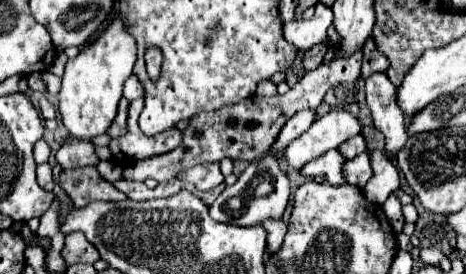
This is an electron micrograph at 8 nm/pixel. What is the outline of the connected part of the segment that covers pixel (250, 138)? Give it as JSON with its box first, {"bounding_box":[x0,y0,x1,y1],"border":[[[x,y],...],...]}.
{"bounding_box":[124,51,362,183],"border":[[[362,51],[346,59],[334,57],[330,63],[322,63],[314,71],[306,73],[286,95],[274,95],[274,97],[252,95],[250,99],[238,103],[236,107],[224,107],[222,111],[210,111],[210,113],[202,111],[194,115],[190,119],[190,125],[184,129],[186,139],[182,141],[182,147],[176,147],[166,155],[154,155],[154,159],[142,159],[142,163],[134,163],[134,167],[126,167],[124,179],[132,179],[132,181],[156,179],[158,183],[164,183],[176,179],[180,171],[186,171],[194,165],[208,163],[208,161],[222,161],[224,157],[232,157],[234,161],[244,159],[252,163],[254,159],[260,159],[264,153],[270,151],[274,139],[278,137],[278,131],[292,115],[304,109],[318,107],[328,89],[342,83],[354,83],[360,77],[360,65],[362,65]]]}

